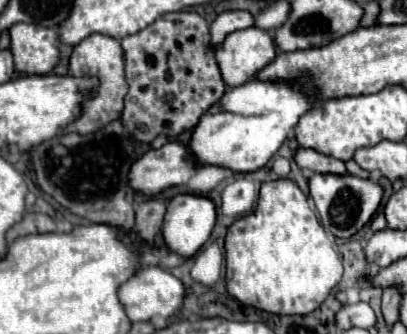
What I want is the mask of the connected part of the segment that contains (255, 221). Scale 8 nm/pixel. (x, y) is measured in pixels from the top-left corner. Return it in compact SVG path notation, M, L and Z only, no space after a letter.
M290 179L264 183L256 209L242 219L236 219L226 233L226 289L244 305L276 315L308 315L328 299L340 279L342 261L310 209L308 197Z

